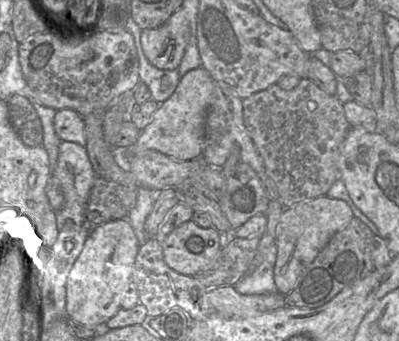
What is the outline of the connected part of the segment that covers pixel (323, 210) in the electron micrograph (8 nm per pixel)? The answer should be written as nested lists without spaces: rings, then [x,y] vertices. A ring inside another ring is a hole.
[[[326,196],[303,201],[284,209],[276,228],[277,257],[274,282],[279,294],[286,296],[295,288],[299,278],[325,247],[330,238],[354,218],[350,207],[342,200]]]

